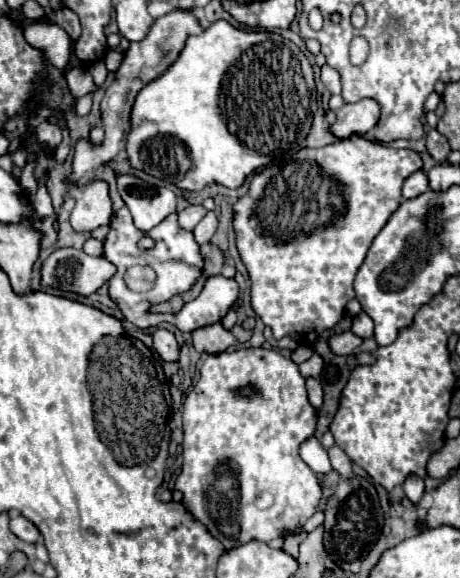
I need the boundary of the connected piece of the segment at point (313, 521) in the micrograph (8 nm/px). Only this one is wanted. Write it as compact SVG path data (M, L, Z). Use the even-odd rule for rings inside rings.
M317 510L315 514L302 526L301 528L297 528L297 530L285 532L285 536L291 534L299 534L301 532L311 532L318 526L324 523L324 512L322 510Z

